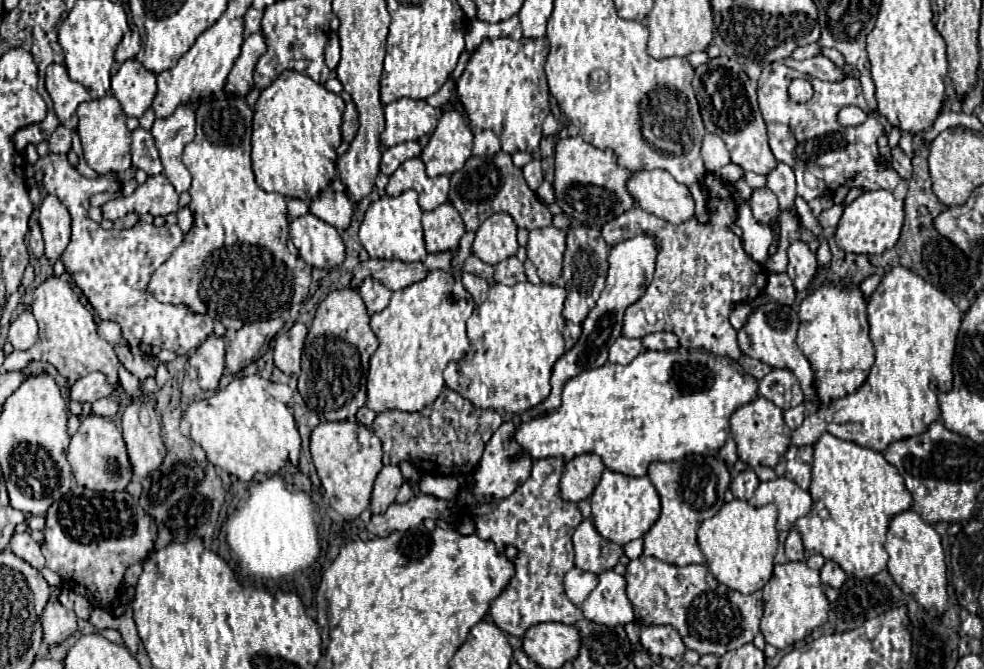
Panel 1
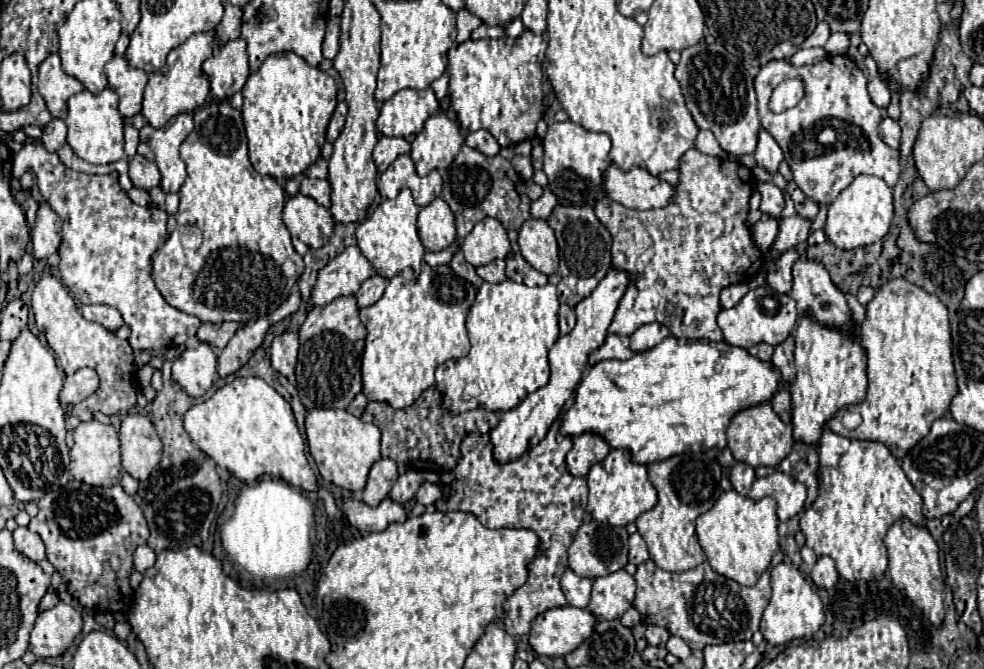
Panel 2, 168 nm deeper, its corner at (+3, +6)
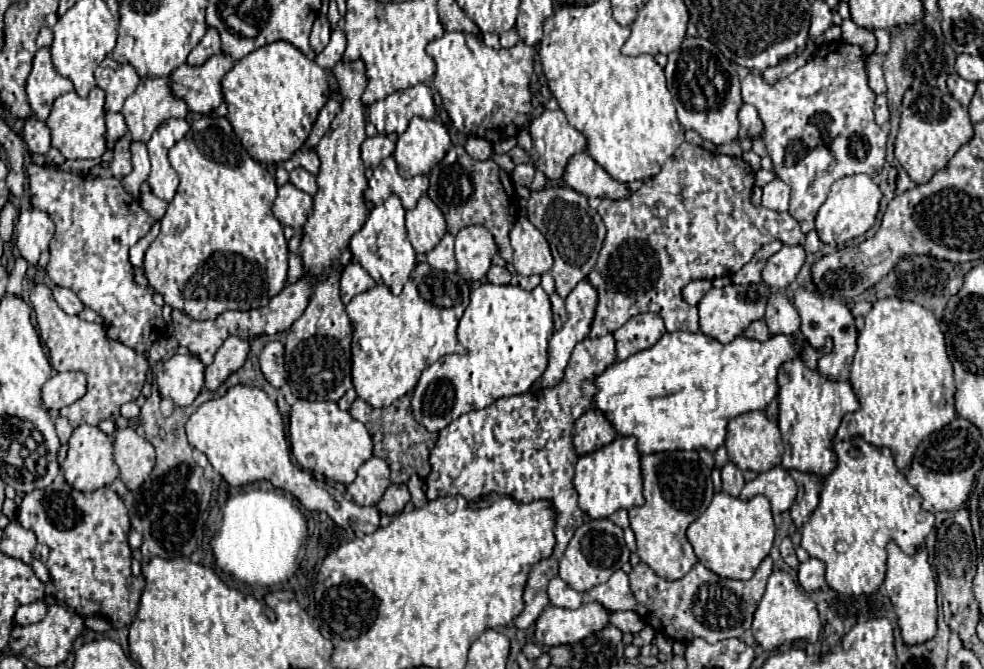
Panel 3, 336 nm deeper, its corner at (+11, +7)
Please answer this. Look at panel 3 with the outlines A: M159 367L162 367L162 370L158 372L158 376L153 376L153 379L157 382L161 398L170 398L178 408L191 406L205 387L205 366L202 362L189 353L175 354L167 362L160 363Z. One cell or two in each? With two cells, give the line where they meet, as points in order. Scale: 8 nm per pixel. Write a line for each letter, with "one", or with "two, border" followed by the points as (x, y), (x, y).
A: one

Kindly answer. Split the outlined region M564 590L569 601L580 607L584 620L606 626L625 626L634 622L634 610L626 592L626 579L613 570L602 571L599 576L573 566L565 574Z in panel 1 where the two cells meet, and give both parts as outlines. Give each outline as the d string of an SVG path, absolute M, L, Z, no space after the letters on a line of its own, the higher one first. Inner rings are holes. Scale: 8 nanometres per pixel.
M573 566L573 569L565 574L564 590L569 601L576 607L582 606L585 598L589 597L597 585L598 575L589 571L582 571L578 567Z
M613 570L602 571L598 585L580 606L584 620L606 626L634 622L634 610L626 592L626 579Z

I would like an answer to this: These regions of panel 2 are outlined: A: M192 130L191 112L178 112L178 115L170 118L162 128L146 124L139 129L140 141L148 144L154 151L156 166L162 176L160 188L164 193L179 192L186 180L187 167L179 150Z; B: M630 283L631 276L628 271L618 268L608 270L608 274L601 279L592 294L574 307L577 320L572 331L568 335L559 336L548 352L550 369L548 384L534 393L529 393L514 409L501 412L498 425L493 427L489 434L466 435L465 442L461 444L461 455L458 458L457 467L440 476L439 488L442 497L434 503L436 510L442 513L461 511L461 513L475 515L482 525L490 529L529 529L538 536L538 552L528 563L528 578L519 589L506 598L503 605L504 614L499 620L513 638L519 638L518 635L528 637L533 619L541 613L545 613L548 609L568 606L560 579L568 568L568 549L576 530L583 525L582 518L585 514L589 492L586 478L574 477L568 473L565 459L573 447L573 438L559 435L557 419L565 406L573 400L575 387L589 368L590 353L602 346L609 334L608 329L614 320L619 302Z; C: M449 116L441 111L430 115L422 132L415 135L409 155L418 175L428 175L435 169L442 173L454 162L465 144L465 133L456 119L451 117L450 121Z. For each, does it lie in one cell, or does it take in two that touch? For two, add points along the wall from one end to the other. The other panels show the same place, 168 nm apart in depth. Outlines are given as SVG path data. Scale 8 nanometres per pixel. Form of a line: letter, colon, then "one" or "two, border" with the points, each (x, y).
A: one
B: two, border (556, 421), (534, 446), (523, 455), (504, 464), (500, 464), (492, 458), (489, 434)
C: one

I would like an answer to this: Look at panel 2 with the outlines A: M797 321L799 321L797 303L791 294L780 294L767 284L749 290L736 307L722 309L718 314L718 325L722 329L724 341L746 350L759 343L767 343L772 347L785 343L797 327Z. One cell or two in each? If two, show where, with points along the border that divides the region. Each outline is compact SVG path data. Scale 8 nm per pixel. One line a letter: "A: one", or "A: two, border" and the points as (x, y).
A: one

